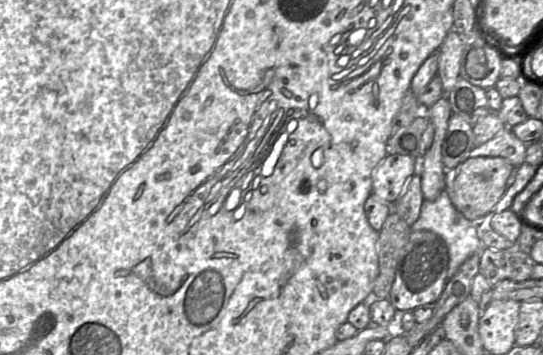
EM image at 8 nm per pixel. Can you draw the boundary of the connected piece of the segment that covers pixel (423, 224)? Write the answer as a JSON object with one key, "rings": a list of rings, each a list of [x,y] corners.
{"rings":[[[442,191],[434,201],[423,200],[420,216],[411,226],[413,231],[432,231],[439,235],[446,243],[449,255],[447,280],[457,272],[459,267],[470,256],[474,253],[481,253],[483,248],[485,248],[480,240],[481,229],[478,228],[477,224],[467,220],[455,209],[446,191]]]}

